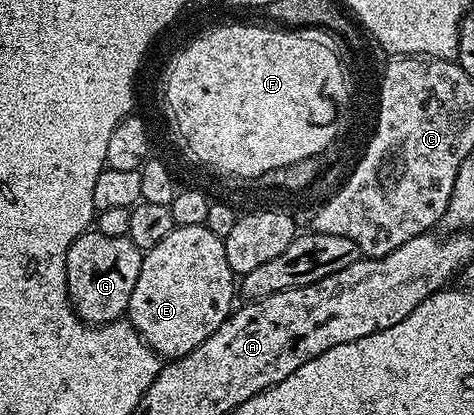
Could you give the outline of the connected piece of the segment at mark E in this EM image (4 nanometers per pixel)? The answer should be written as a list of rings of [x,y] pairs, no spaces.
[[[205,224],[176,226],[168,238],[145,249],[128,319],[159,357],[187,356],[230,316],[235,307],[234,292],[236,296],[236,274],[228,266],[224,240]]]

